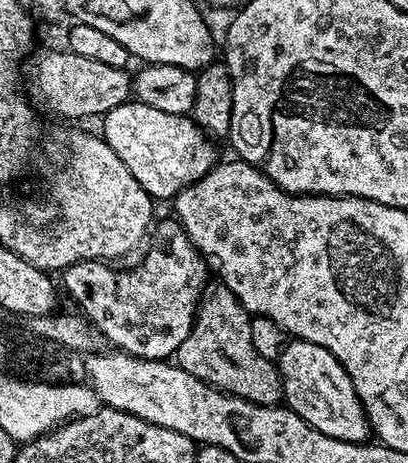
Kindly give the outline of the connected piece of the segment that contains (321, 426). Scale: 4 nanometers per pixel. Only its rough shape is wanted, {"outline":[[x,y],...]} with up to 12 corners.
{"outline":[[291,339],[277,362],[286,408],[338,441],[373,430],[341,363]]}

